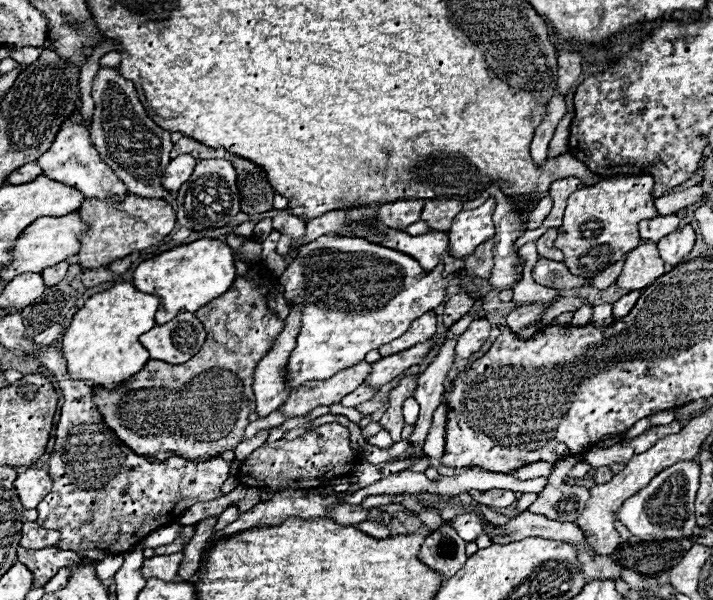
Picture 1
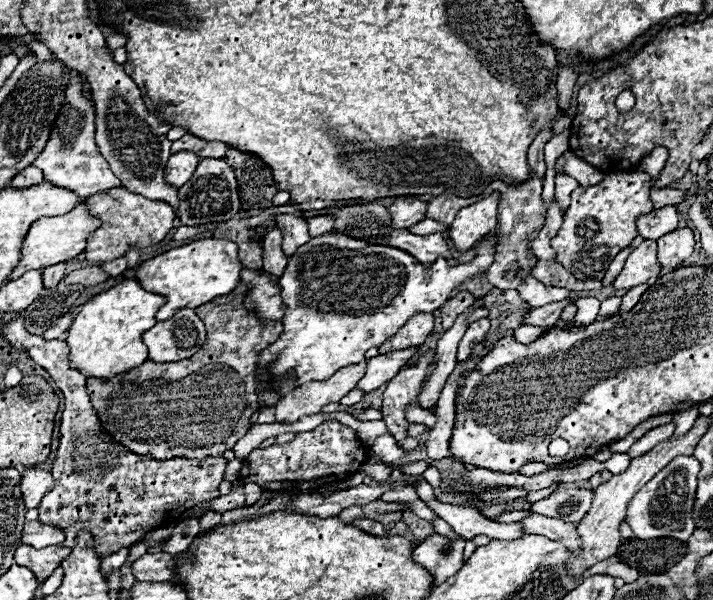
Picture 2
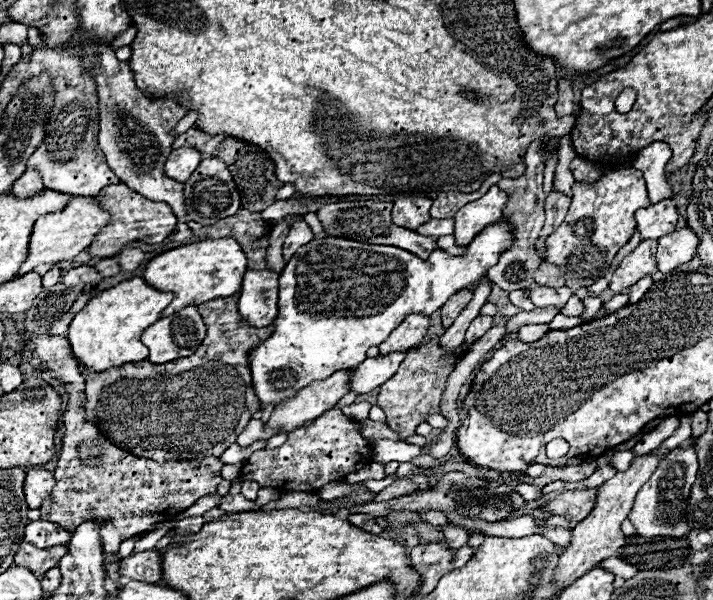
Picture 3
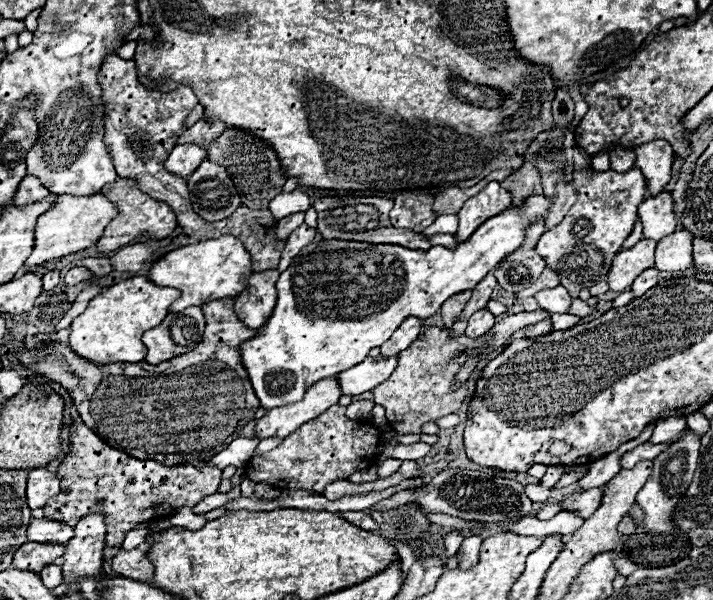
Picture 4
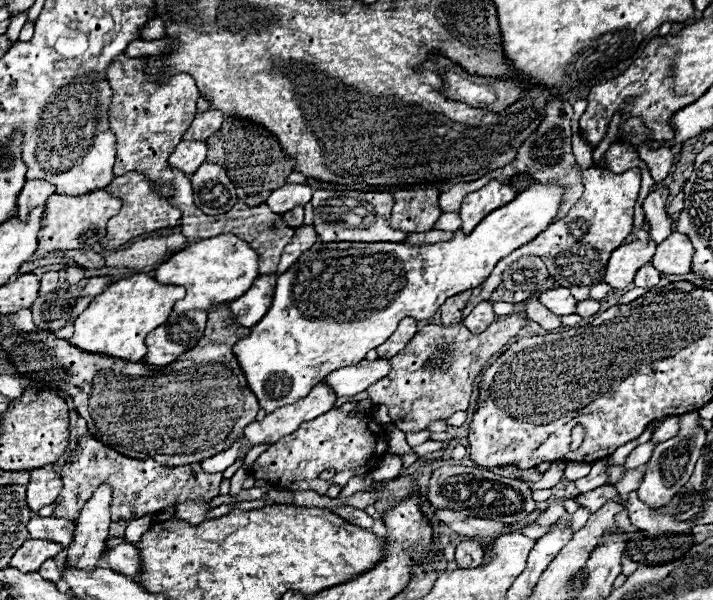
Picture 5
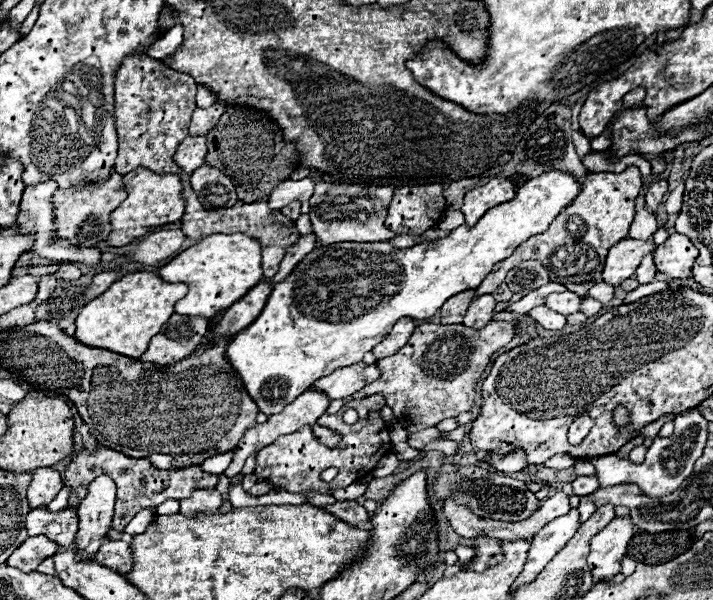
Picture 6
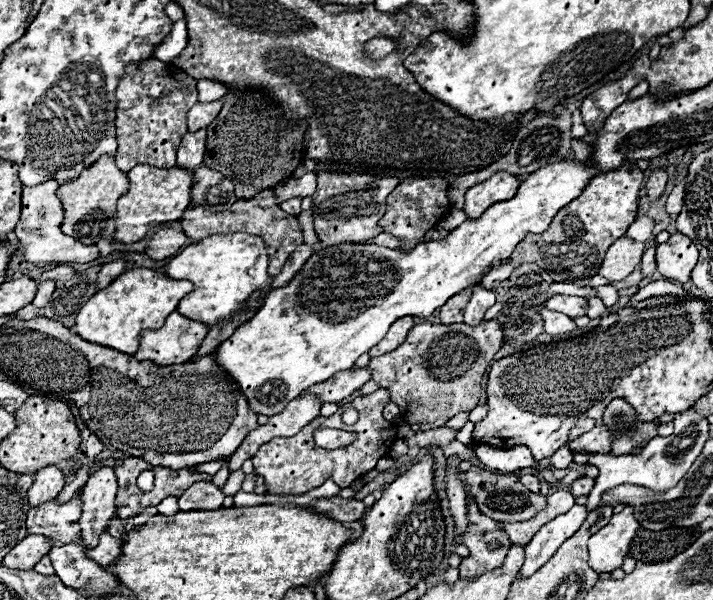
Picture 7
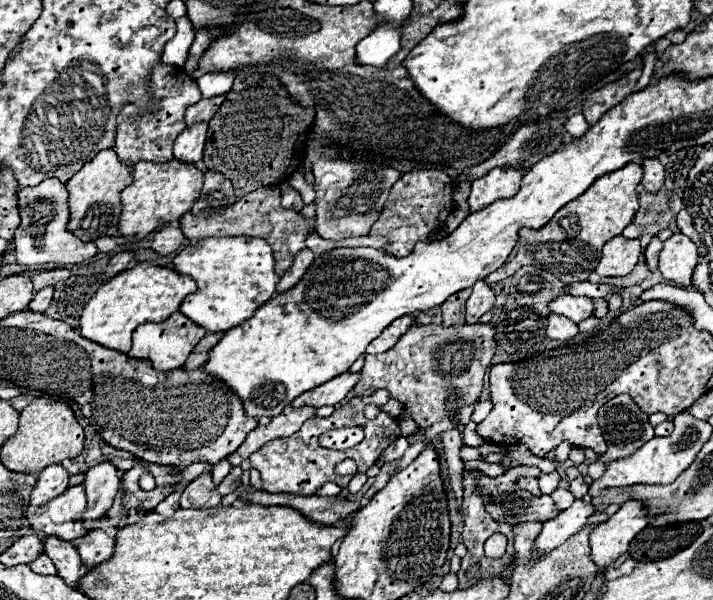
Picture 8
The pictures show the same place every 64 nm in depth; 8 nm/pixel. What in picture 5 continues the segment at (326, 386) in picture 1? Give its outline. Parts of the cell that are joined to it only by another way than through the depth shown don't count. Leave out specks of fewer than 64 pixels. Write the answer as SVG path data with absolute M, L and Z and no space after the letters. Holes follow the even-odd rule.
M316 384L306 398L270 412L262 422L256 420L248 424L248 428L244 428L244 442L250 446L274 444L276 440L296 432L300 424L326 414L334 406L334 400L336 396L332 396L324 384Z

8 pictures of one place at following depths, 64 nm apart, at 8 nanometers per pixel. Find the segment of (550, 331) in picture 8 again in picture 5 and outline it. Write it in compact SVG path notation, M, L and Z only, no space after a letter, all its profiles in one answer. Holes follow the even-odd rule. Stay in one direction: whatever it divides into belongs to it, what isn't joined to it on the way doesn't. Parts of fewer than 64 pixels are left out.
M532 300L528 302L528 308L526 308L526 314L537 322L544 330L556 330L562 326L560 322L560 316L548 312L548 308L544 308L544 304L540 304L538 300Z

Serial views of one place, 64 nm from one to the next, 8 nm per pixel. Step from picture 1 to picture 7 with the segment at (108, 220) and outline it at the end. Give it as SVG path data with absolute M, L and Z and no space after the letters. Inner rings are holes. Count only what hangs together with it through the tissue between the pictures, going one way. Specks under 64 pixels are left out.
M138 164L128 172L128 178L130 178L130 188L118 200L118 210L116 210L114 240L118 242L124 244L138 242L158 224L180 220L186 208L190 206L190 190L194 184L194 174L186 168L180 166L156 168L150 164Z

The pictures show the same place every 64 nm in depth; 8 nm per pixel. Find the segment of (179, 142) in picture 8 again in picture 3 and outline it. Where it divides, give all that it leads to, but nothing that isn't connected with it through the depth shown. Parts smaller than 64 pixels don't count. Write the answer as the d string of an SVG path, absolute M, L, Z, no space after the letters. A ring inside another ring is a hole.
M176 148L166 160L166 174L172 180L188 180L188 176L198 168L202 154L196 148Z

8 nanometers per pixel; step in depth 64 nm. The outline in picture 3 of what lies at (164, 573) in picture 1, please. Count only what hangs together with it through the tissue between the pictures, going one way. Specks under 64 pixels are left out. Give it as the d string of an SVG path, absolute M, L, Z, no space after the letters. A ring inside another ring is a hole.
M154 550L132 552L130 556L120 560L120 574L140 582L160 582L160 554Z

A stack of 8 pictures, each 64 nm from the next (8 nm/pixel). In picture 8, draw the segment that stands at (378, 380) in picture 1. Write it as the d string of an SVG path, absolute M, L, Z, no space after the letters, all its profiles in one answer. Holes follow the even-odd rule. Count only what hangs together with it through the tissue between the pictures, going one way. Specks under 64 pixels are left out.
M340 374L332 380L328 380L328 384L322 384L320 388L314 388L312 392L304 392L300 394L294 402L292 408L304 408L304 406L312 406L312 408L320 408L320 406L334 406L338 404L352 388L354 384L360 380L358 374Z

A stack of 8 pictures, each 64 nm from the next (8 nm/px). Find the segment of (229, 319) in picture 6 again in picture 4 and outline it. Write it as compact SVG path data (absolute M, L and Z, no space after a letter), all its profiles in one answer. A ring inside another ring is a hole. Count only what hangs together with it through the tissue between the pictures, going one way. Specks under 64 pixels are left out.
M276 270L254 272L248 280L248 288L234 300L236 316L252 330L256 330L272 314L276 306Z

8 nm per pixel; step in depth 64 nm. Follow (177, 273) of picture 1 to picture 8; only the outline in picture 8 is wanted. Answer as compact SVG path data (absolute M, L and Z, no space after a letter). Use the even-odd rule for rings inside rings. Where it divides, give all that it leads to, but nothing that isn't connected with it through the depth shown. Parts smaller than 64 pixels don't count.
M252 236L204 238L174 258L174 270L192 276L198 284L198 292L184 298L180 312L208 332L226 332L252 318L274 296L280 282L280 276L274 272L272 246Z

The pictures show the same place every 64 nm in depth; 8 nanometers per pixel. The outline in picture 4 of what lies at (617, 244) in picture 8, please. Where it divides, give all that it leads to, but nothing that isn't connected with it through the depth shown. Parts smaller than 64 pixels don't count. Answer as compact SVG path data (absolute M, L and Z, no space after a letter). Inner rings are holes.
M640 240L636 246L620 250L614 260L612 268L608 272L608 284L614 292L624 292L632 286L634 278L644 272L644 268L652 268L652 256L654 256L656 242L654 240Z

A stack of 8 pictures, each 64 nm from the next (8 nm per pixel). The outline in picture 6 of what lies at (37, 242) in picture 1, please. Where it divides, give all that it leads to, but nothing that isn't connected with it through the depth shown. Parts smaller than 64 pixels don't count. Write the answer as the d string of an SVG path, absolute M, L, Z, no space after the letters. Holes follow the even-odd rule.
M112 168L108 180L104 182L92 182L84 184L82 188L66 188L54 192L54 214L56 214L56 234L60 238L68 238L76 246L96 246L98 242L106 240L112 226L110 226L110 214L120 206L120 200L124 200L126 190L122 184L122 176Z

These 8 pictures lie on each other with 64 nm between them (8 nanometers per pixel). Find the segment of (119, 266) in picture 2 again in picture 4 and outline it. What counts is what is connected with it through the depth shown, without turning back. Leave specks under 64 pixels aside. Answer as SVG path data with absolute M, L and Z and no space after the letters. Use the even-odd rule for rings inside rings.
M86 256L86 258L74 260L72 264L74 264L74 266L84 266L84 268L92 270L92 272L98 274L98 276L104 276L104 274L112 272L112 266L110 266L110 260L108 260L108 258L94 258L94 256Z

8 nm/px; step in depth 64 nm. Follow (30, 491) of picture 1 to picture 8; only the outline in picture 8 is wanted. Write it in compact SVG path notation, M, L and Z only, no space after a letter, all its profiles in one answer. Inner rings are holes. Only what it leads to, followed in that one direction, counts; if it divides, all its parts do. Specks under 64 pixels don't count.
M52 464L52 466L44 468L38 474L38 482L36 482L36 488L32 490L30 504L40 506L40 504L46 504L48 500L60 496L68 488L68 480L70 480L70 474L66 472L66 468L62 464Z

